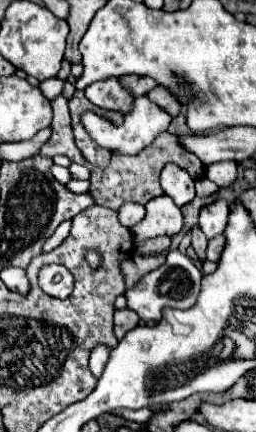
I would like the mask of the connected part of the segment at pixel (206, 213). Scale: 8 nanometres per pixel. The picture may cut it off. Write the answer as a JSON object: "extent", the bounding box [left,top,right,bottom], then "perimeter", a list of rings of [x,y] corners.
{"extent":[199,199,229,239],"perimeter":[[[217,199],[201,209],[199,227],[203,229],[207,239],[213,239],[215,235],[221,235],[225,231],[227,215],[229,215],[229,203],[225,199]]]}

